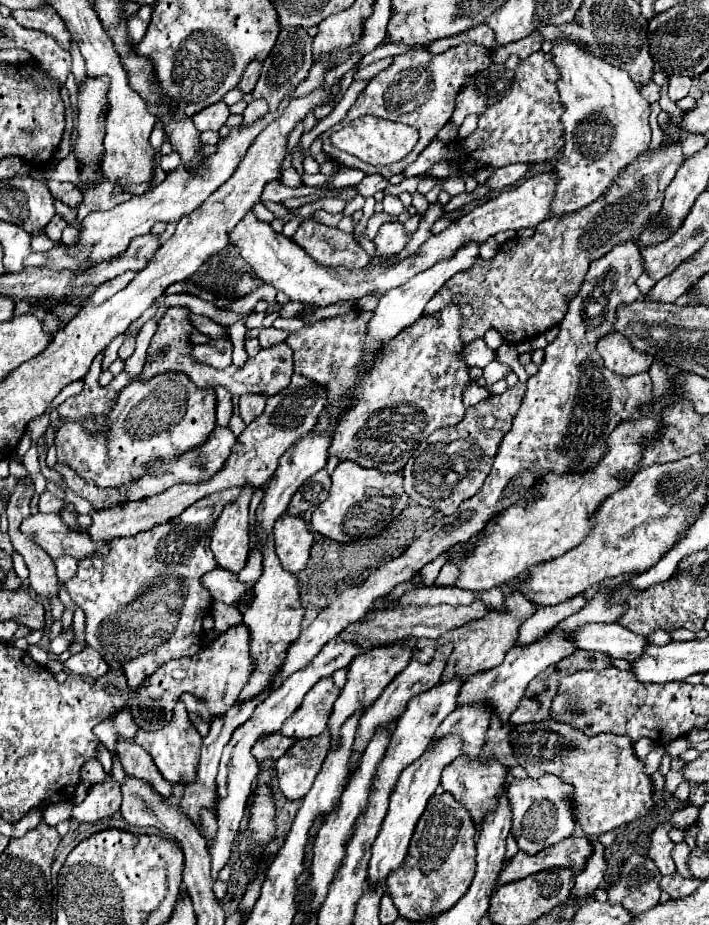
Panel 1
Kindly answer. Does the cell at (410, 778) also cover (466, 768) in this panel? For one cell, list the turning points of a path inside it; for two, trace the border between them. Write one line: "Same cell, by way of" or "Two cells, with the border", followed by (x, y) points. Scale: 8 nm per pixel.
Two cells, with the border (440, 783), (440, 778), (443, 774), (443, 771), (449, 765), (451, 765), (451, 763), (455, 761), (457, 757), (460, 757), (461, 754)

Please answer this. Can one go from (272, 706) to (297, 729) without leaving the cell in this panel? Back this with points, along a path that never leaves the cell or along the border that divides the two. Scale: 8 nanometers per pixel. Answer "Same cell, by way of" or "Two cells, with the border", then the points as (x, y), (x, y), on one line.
Two cells, with the border (280, 732), (283, 723), (301, 706), (305, 695), (323, 677), (331, 676)

